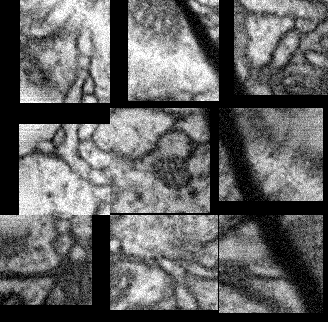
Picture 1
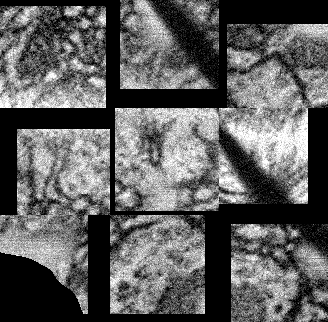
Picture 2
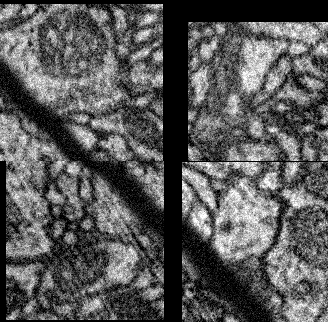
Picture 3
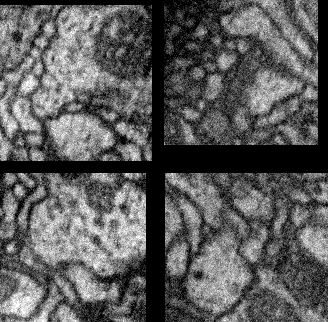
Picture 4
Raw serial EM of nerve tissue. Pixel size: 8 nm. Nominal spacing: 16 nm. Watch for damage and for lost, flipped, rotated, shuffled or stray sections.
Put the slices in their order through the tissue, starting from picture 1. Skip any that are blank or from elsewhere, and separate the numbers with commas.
1, 3, 4, 2

